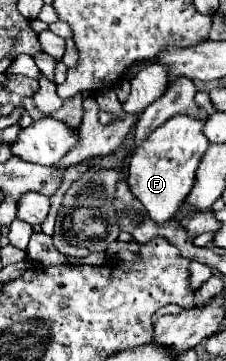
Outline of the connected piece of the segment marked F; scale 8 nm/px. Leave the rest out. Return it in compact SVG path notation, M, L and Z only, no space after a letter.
M184 113L174 115L164 125L154 129L144 141L144 145L138 147L132 155L128 169L128 185L156 223L164 223L174 217L176 209L194 187L196 169L210 145L206 141L206 135L202 133L204 121L206 119L196 119Z

